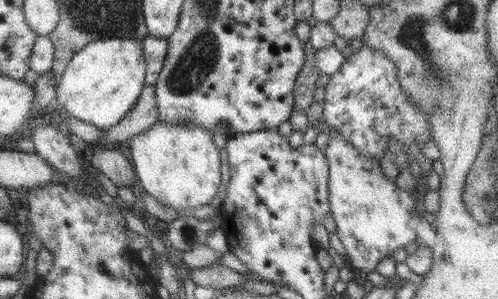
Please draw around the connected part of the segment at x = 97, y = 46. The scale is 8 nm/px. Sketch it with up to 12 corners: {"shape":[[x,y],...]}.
{"shape":[[141,40],[88,42],[57,83],[68,116],[108,129],[146,85]]}

